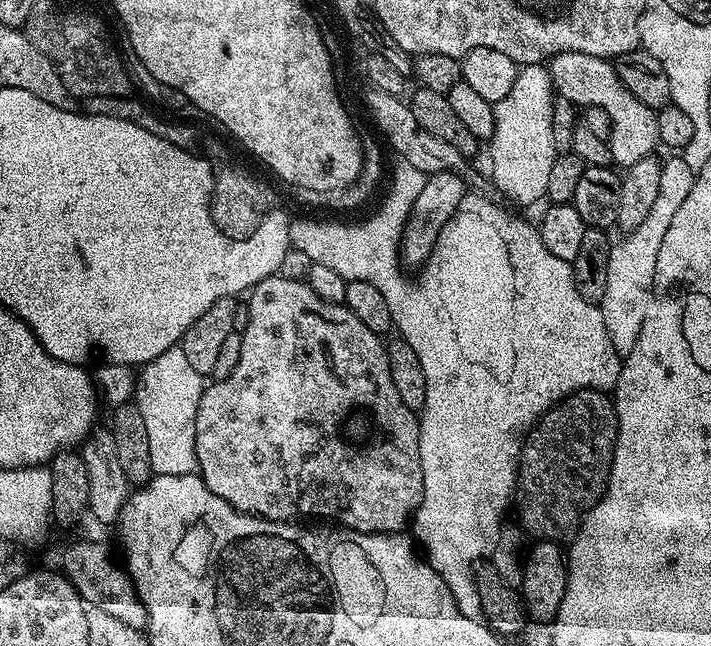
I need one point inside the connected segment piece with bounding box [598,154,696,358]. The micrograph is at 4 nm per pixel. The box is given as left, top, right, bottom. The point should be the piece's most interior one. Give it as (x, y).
(630, 275)

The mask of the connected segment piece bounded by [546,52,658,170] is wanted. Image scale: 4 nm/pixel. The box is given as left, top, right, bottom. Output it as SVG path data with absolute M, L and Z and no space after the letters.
M563 52L547 61L546 67L559 99L569 100L581 109L602 106L602 110L610 114L612 129L607 142L613 165L625 170L657 151L655 149L658 148L656 112L650 106L646 106L646 102L634 98L634 94L630 94L626 86L622 86L616 73L616 65L611 59L594 54Z

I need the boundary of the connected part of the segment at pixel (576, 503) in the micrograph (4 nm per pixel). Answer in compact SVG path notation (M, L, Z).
M583 388L571 392L554 408L549 408L527 433L520 450L516 469L514 512L520 515L519 527L537 541L568 542L580 529L584 516L600 501L608 489L610 470L614 462L614 450L618 438L616 401L608 392L596 388Z

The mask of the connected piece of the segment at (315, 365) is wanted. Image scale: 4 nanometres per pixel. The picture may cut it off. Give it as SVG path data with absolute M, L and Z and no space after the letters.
M279 274L268 276L250 289L246 299L248 299L248 321L246 321L245 324L243 321L242 331L240 332L240 337L242 338L242 354L238 357L238 366L234 366L234 370L226 378L212 380L211 383L205 387L202 398L198 402L198 414L194 422L194 430L196 431L196 457L198 458L198 474L204 479L206 486L214 494L218 494L218 498L222 498L230 506L234 506L237 512L246 512L250 516L261 516L263 520L292 522L300 518L296 516L329 516L329 518L332 519L329 521L339 522L343 527L351 528L354 532L401 531L401 529L415 517L418 506L422 502L422 494L424 493L422 462L420 461L420 422L413 408L406 406L406 402L402 402L398 390L394 387L394 378L390 378L388 349L385 341L382 339L381 333L370 330L370 326L365 326L364 323L358 322L358 318L354 318L352 311L344 307L343 304L331 304L322 298L318 298L318 294L314 294L312 287L304 280L291 280Z

